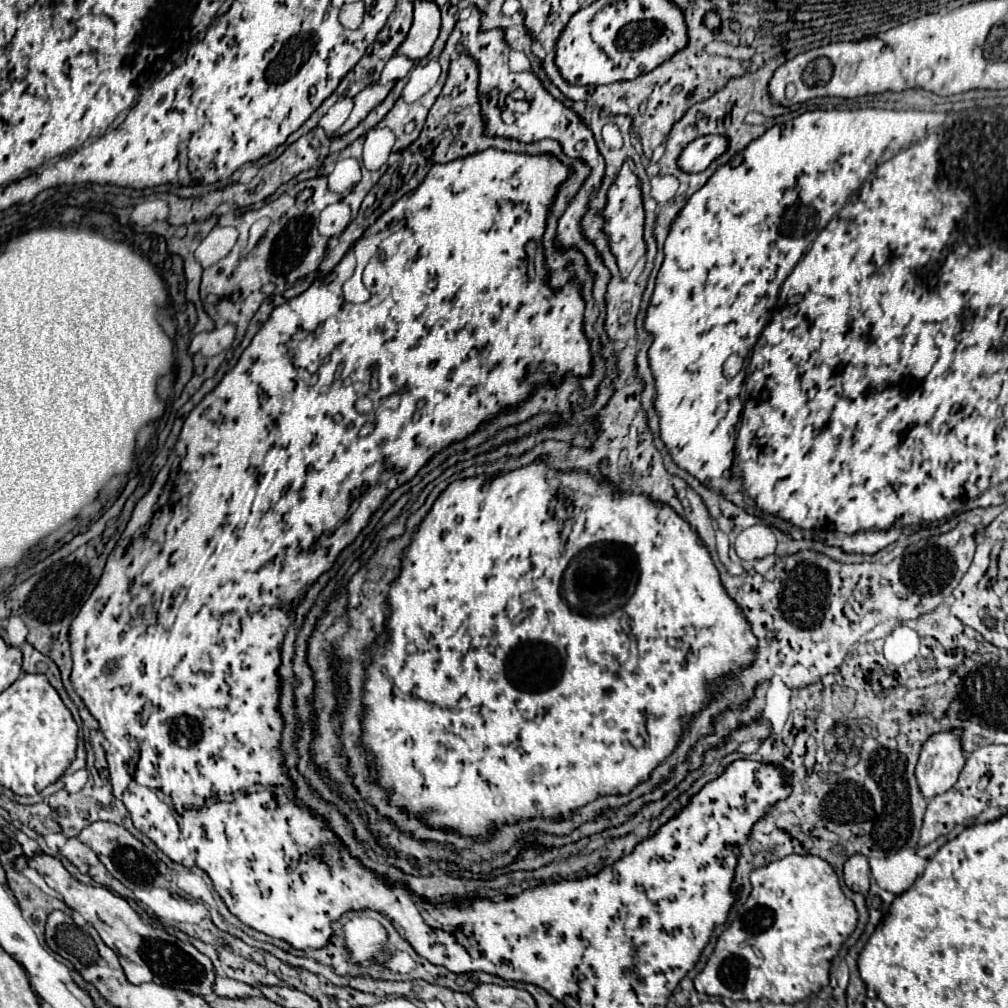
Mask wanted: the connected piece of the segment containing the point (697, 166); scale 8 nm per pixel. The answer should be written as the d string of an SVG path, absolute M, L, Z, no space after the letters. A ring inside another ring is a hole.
M704 136L690 142L678 158L678 166L684 172L702 172L716 158L720 158L728 150L728 136Z

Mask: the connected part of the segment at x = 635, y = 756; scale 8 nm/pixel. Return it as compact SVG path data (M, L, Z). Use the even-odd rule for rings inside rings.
M536 462L528 468L520 468L492 480L488 490L482 490L482 478L452 482L448 490L434 502L430 514L420 524L418 534L412 538L412 544L404 550L402 574L392 584L388 602L392 614L388 622L386 640L380 640L376 648L372 648L372 662L368 666L368 682L364 694L366 716L362 720L362 746L376 756L372 768L376 784L392 790L390 800L394 804L404 808L410 806L412 812L418 816L426 812L428 822L432 826L446 826L464 836L474 836L478 840L484 838L496 822L516 822L530 816L570 814L578 806L584 806L586 802L602 794L618 794L634 788L638 782L648 778L648 774L674 750L678 736L684 730L682 716L694 714L704 706L706 700L704 684L718 680L726 672L736 672L744 664L750 664L756 648L756 638L750 632L742 616L742 610L720 584L718 570L714 568L706 546L700 544L690 524L682 520L670 506L652 502L648 496L638 494L622 492L616 496L614 488L604 486L590 474L584 472L560 474L548 470L542 462ZM570 500L586 500L586 502L584 506L572 510L572 506L570 508L566 506L566 502ZM636 556L640 560L640 584L636 584L638 582ZM561 580L562 594L574 612L568 612L568 604L560 600ZM622 620L628 620L628 630L636 638L638 648L636 672L626 672L622 666L624 664L622 654L630 650L630 638L622 626Z

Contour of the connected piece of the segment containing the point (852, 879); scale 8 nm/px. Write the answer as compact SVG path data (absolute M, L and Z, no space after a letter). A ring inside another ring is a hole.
M864 854L850 856L844 864L844 882L848 888L860 894L868 894L870 888L870 866Z

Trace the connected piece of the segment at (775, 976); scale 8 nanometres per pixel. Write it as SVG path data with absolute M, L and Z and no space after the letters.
M790 854L782 860L770 862L768 866L756 868L750 882L752 894L740 908L742 916L720 934L704 970L694 978L696 990L730 1000L770 1000L786 1004L800 1002L810 994L820 992L820 988L828 986L832 958L854 932L858 922L856 906L844 896L834 868L812 854Z

